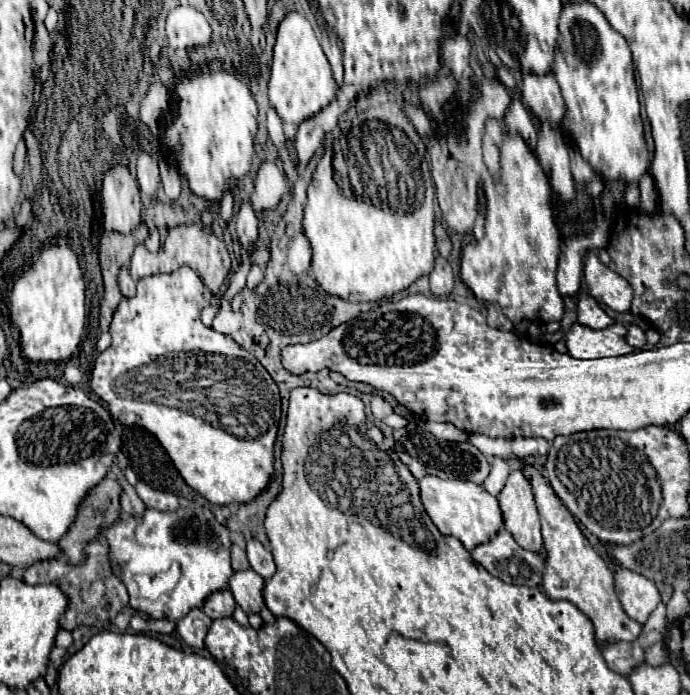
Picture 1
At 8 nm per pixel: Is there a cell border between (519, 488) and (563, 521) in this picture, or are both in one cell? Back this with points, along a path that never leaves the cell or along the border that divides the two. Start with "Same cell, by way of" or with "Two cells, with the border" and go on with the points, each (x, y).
Two cells, with the border (521, 468), (526, 479), (530, 482), (540, 516), (540, 525), (544, 528), (545, 543), (543, 544), (543, 552)

